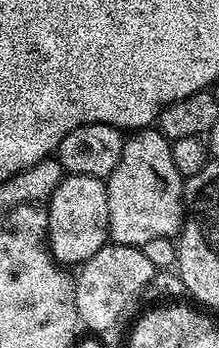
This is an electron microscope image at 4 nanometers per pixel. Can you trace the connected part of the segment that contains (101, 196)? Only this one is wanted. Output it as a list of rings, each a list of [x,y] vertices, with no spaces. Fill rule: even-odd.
[[[68,174],[60,179],[48,201],[48,244],[57,263],[82,264],[109,241],[108,188],[99,178]]]

